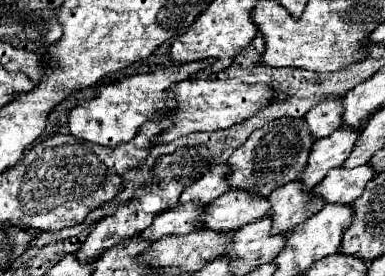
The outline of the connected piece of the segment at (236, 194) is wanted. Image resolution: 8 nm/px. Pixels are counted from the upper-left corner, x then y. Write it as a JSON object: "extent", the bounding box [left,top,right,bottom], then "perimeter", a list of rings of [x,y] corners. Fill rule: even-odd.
{"extent":[203,189,269,231],"perimeter":[[[231,189],[207,205],[203,227],[213,231],[235,231],[265,215],[269,215],[267,197],[257,197],[247,189]]]}

